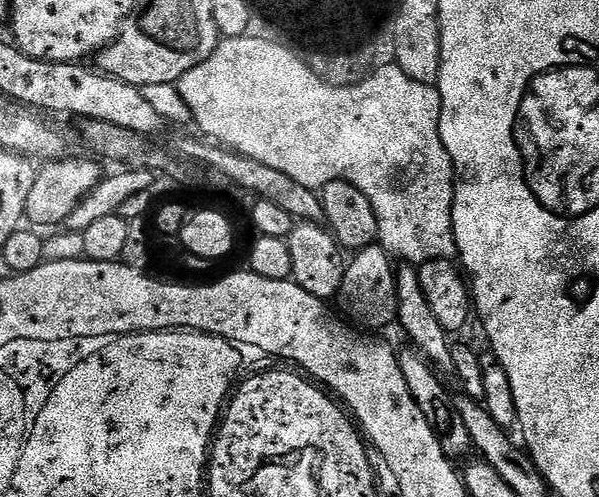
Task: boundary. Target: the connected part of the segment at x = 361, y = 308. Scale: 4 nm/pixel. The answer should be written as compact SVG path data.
M372 244L354 253L345 267L343 282L337 291L335 302L348 319L359 320L358 325L371 332L379 332L397 320L398 298L396 273L391 270L392 257L380 244Z

